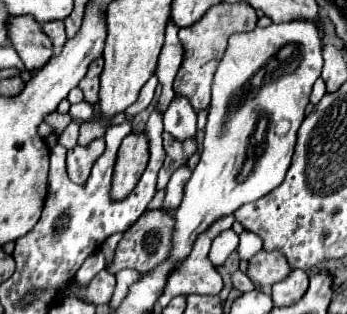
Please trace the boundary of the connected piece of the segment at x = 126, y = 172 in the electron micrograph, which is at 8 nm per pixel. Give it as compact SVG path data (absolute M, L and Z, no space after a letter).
M143 133L127 135L119 147L113 183L111 183L111 199L123 201L137 187L145 167L149 161L149 145Z

